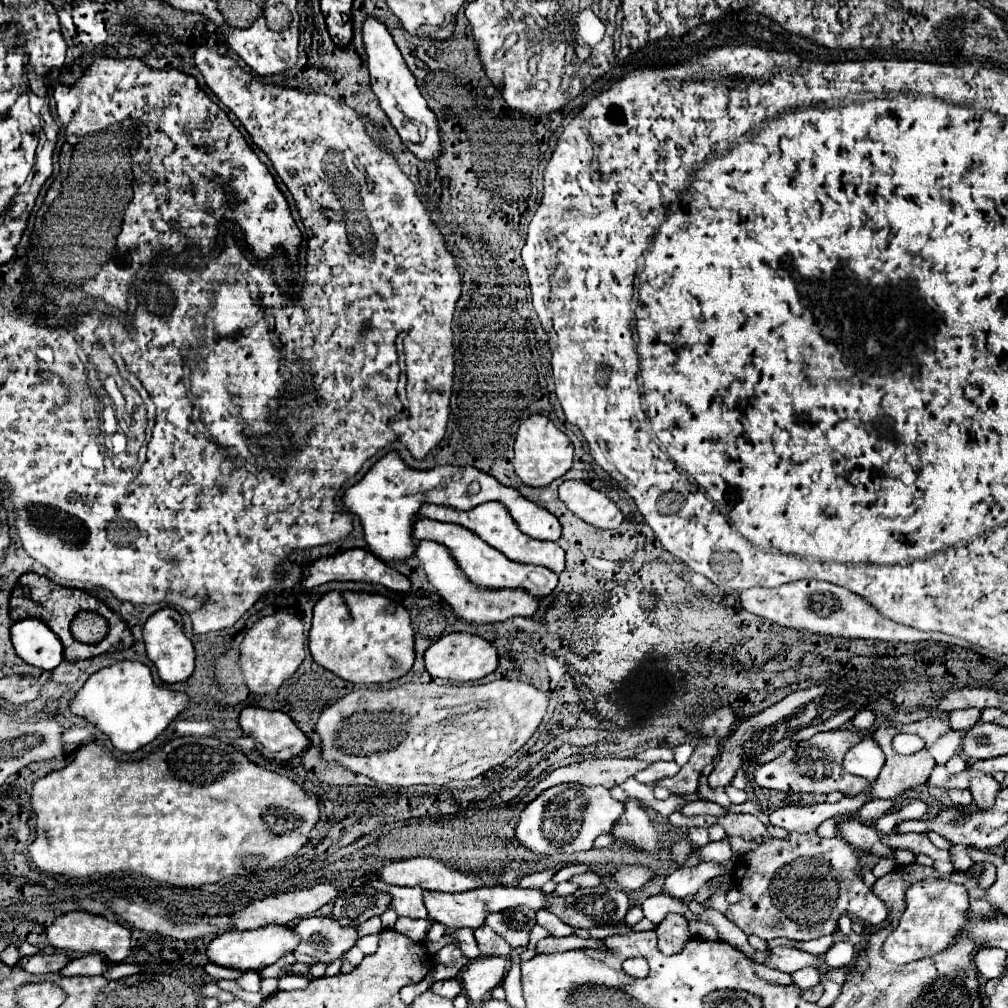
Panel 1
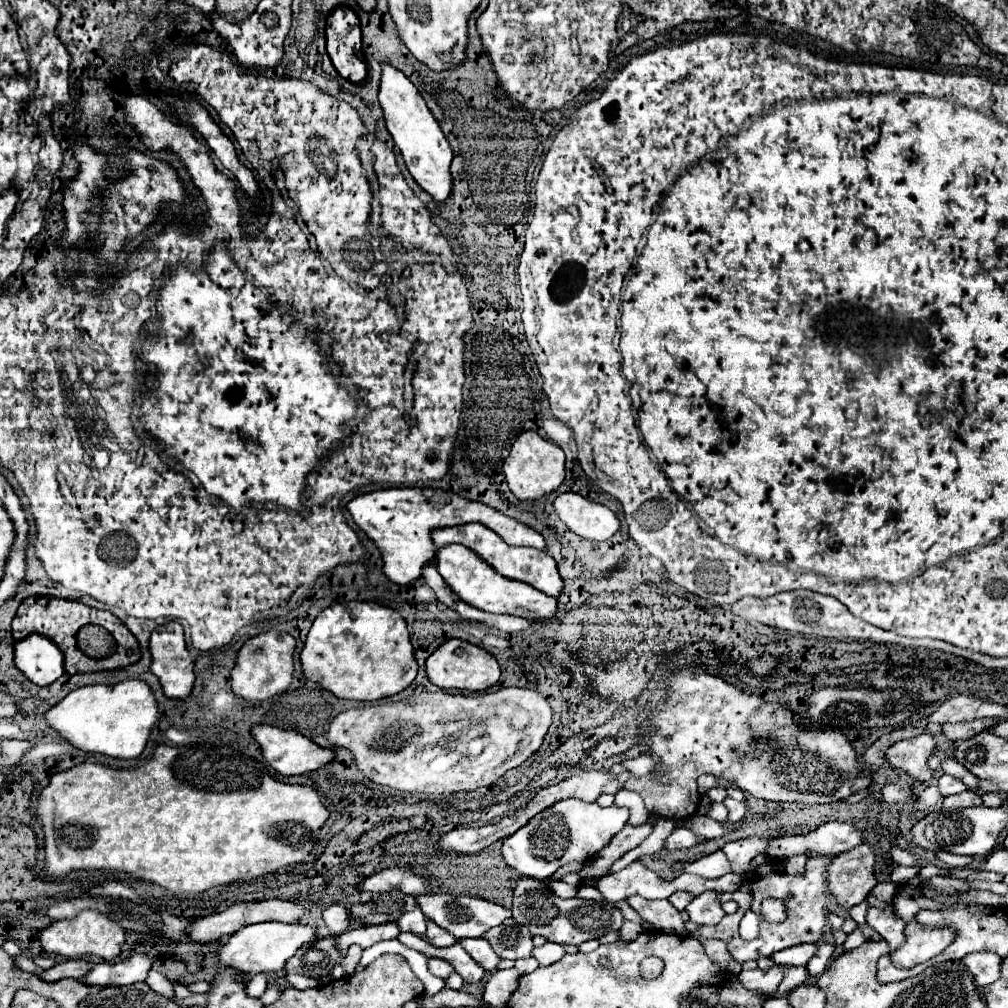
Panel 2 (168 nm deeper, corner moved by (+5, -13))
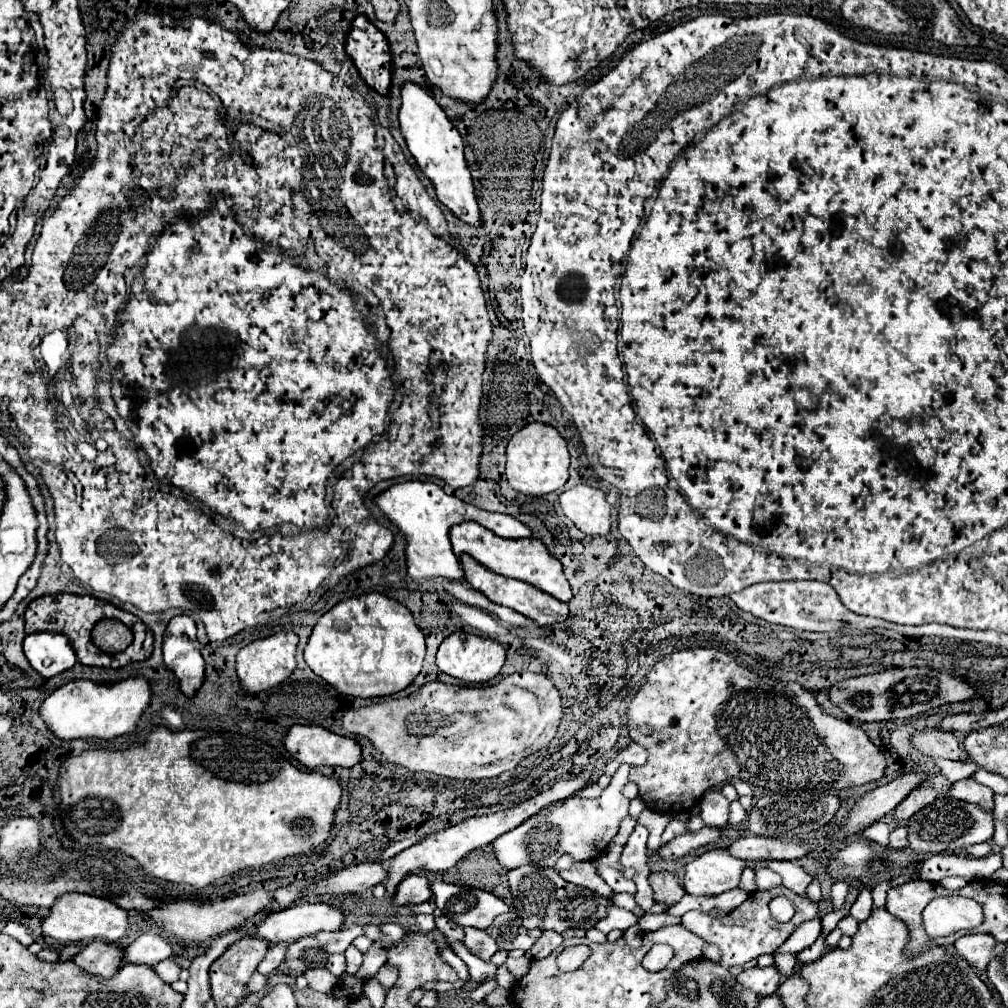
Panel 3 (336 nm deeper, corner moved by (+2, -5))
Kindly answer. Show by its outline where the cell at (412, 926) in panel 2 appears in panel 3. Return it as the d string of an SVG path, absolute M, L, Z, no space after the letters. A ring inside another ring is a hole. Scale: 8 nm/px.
M417 914L415 922L417 922L419 932L431 932L435 928L435 920L431 914Z

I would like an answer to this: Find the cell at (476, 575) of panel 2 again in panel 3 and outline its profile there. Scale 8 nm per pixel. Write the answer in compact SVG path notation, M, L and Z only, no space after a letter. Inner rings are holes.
M461 554L461 556L459 556L459 562L461 562L461 566L463 566L465 582L467 582L467 584L471 584L475 590L483 592L491 602L501 604L501 606L507 606L507 608L513 608L515 612L519 612L519 614L523 614L523 616L535 620L539 626L553 624L553 622L561 622L561 620L565 620L567 614L569 614L567 604L563 604L561 600L557 600L557 598L553 598L553 596L541 592L539 588L535 588L535 586L531 586L531 584L521 582L521 580L503 578L503 576L499 576L499 574L487 570L483 564L475 562L469 554Z

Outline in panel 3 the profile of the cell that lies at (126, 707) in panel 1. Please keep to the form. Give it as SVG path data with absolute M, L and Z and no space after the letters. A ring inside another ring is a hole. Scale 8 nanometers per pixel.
M127 678L115 684L99 684L93 680L73 680L59 686L49 698L43 700L39 714L45 724L61 740L73 738L103 738L111 740L117 736L133 734L137 722L151 702L151 684L145 678Z

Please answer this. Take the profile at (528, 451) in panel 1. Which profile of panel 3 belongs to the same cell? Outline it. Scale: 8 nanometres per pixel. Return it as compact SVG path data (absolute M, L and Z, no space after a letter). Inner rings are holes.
M531 422L523 426L507 444L507 470L505 476L509 486L517 492L525 492L531 496L541 496L547 492L555 492L563 488L569 478L569 452L561 434L543 422Z

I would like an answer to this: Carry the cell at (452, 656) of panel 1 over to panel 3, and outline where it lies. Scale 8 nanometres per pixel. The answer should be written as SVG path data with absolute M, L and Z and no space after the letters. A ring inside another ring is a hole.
M453 632L451 636L447 636L439 650L437 650L437 666L441 672L459 678L467 684L483 684L489 682L491 678L495 678L501 670L505 662L505 650L499 642L491 640L491 638L481 638L475 634L465 634L465 632Z

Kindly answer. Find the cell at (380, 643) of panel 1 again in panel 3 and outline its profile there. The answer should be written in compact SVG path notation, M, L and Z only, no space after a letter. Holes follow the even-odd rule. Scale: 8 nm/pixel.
M377 592L363 594L335 604L329 612L325 612L319 618L305 646L307 666L325 682L335 686L341 694L357 696L357 698L391 696L397 694L399 690L405 690L421 672L423 658L425 658L425 638L421 630L415 626L411 612L397 600L391 600Z

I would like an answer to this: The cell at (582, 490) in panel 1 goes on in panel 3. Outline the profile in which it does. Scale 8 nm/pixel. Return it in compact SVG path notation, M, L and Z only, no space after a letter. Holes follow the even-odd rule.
M577 484L559 494L565 516L589 536L605 536L611 532L611 506L603 490Z

